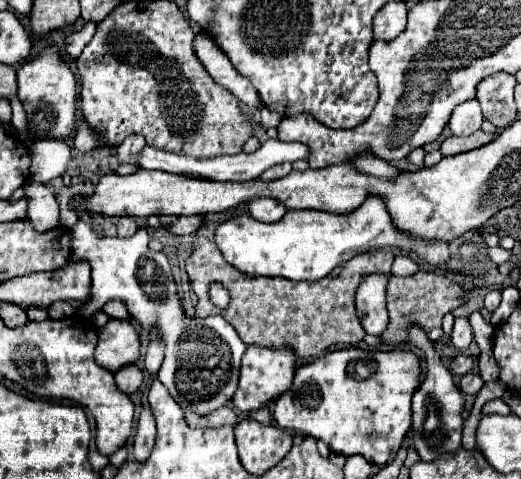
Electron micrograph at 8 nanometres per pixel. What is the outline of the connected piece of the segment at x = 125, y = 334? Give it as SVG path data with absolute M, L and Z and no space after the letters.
M109 320L99 330L95 360L99 366L117 372L123 366L135 364L141 356L141 338L135 326L127 320Z

